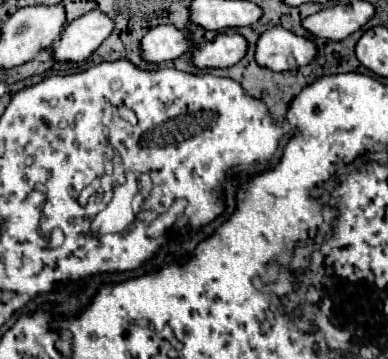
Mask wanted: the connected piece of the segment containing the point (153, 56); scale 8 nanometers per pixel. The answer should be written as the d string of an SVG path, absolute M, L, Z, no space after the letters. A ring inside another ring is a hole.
M160 25L150 29L140 41L140 55L148 63L174 61L190 49L190 39L186 31L172 25Z

